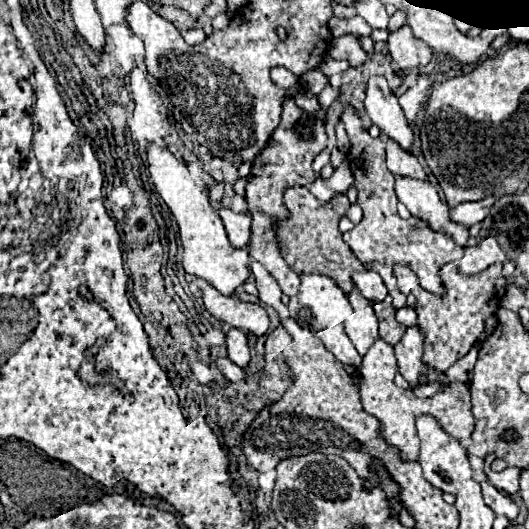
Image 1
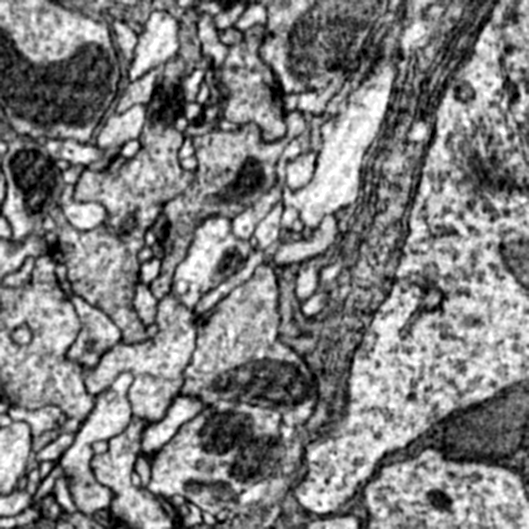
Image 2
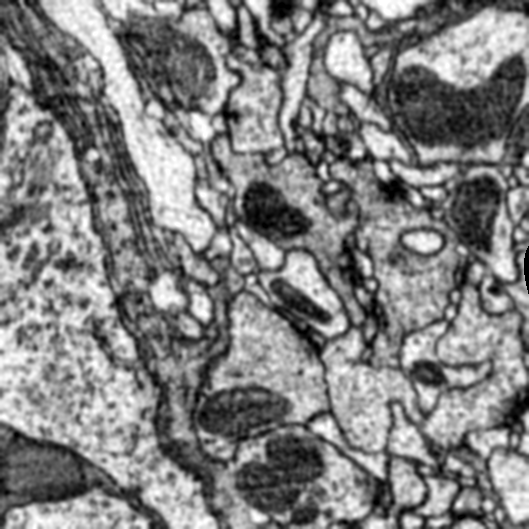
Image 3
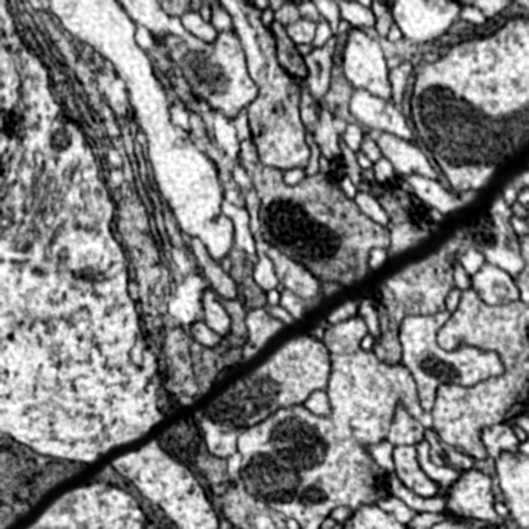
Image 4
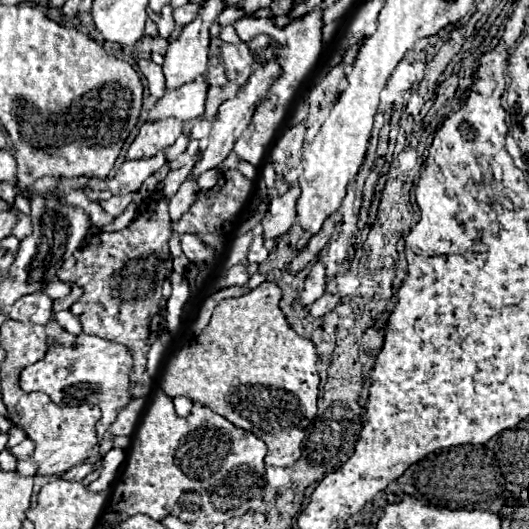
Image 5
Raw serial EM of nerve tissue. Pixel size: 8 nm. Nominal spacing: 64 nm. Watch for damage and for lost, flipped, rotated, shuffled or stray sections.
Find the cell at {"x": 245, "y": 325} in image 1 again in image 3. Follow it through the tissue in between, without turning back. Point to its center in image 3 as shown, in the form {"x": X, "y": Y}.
{"x": 194, "y": 267}

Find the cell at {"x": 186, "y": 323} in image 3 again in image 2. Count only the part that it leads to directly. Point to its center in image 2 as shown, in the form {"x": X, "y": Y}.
{"x": 312, "y": 307}

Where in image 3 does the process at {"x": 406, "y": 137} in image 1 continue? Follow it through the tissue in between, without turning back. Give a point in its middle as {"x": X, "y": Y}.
{"x": 345, "y": 56}

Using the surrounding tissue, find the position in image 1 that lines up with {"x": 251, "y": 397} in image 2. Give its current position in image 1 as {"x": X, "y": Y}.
{"x": 301, "y": 448}

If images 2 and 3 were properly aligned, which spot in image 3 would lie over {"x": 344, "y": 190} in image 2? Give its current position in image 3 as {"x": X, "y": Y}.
{"x": 169, "y": 219}

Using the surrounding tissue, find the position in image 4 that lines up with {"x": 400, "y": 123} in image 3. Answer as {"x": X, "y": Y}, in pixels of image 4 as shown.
{"x": 429, "y": 143}

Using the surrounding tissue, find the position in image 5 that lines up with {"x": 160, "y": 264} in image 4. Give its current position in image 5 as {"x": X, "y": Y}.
{"x": 364, "y": 244}

